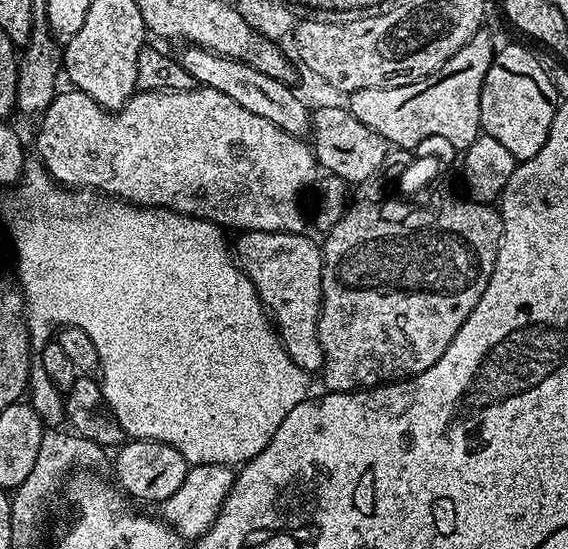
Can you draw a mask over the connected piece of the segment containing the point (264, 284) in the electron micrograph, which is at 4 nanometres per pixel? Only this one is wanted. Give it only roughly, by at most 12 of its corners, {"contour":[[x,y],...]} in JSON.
{"contour":[[244,231],[234,257],[290,359],[323,370],[324,254],[304,233]]}

